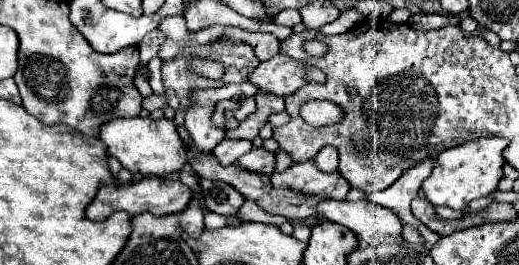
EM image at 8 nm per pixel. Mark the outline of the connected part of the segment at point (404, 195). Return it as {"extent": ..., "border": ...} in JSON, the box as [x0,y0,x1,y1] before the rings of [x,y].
{"extent":[367,159,439,245],"border":[[[427,159],[425,163],[421,163],[419,167],[413,167],[411,171],[405,171],[401,177],[399,177],[399,183],[393,183],[387,191],[379,191],[379,193],[371,193],[367,199],[371,203],[377,203],[377,205],[383,207],[389,207],[395,211],[395,215],[399,217],[399,221],[403,225],[411,225],[419,231],[419,235],[435,245],[439,241],[439,235],[433,233],[431,229],[427,229],[423,223],[418,219],[415,219],[415,215],[411,213],[409,205],[411,201],[417,197],[419,193],[419,187],[421,183],[431,175],[431,169],[433,169],[433,159]]]}

